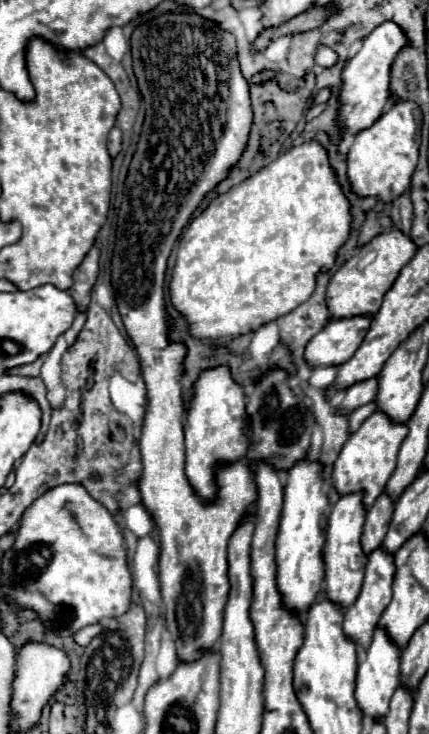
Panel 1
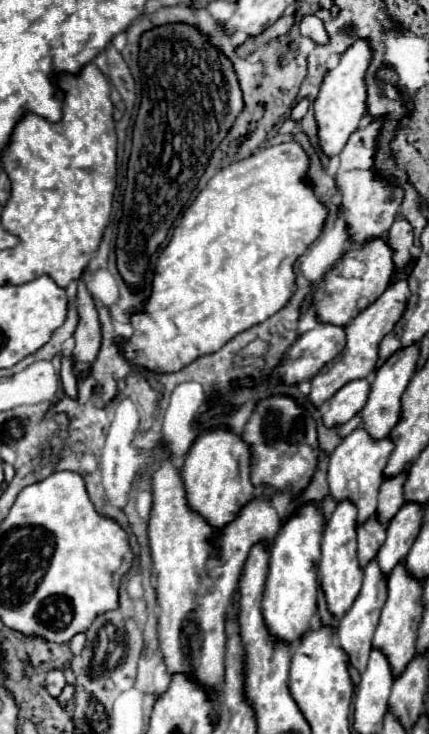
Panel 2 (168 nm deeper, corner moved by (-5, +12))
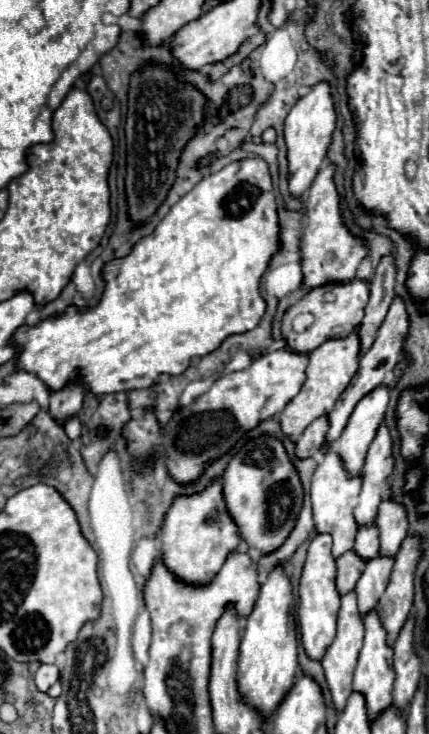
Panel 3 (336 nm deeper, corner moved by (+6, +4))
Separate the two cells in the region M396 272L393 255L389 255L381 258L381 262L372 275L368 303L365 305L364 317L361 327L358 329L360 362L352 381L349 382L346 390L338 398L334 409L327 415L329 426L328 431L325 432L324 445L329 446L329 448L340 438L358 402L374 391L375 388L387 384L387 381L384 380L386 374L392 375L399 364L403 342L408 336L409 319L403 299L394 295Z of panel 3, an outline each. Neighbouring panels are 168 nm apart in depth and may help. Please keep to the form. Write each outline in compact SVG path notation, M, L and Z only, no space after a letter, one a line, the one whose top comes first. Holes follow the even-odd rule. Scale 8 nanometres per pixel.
M393 255L381 258L381 262L374 270L370 283L368 303L365 305L364 317L361 327L358 329L358 339L360 339L359 357L366 354L374 341L376 341L378 330L386 319L393 299L395 299L396 272Z
M395 297L388 309L386 319L378 330L376 341L374 341L370 350L360 357L356 374L354 374L352 381L349 382L348 387L342 392L340 398L338 398L334 409L327 415L329 426L328 431L325 432L324 445L330 448L340 438L352 411L354 411L355 406L357 406L364 396L370 394L375 388L387 384L384 378L386 378L386 374L389 374L389 376L392 375L394 369L399 364L403 342L406 336L408 336L408 328L409 319L403 299Z

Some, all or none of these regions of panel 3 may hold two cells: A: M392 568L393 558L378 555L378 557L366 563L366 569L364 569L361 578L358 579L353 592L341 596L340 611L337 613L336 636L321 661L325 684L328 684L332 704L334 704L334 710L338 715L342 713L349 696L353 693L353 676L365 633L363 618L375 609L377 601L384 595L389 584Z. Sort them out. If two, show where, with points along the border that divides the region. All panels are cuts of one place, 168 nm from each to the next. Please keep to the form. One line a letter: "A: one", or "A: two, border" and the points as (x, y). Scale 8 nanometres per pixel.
A: two, border (353, 590), (357, 611), (362, 619)

